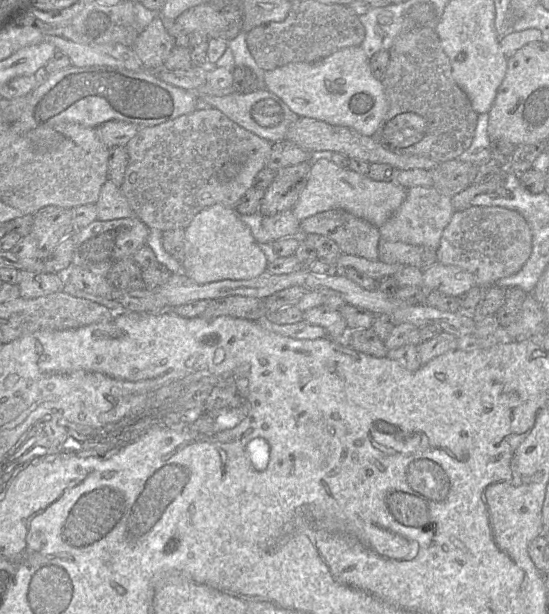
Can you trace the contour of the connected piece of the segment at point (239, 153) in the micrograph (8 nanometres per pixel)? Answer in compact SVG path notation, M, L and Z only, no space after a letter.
M202 105L190 114L179 116L173 120L164 122L153 127L141 128L135 137L133 137L126 145L129 155L128 166L125 171L125 178L120 186L123 195L126 197L129 205L139 218L149 229L159 229L162 231L171 229L186 229L196 214L215 204L221 204L228 208L235 208L244 194L253 187L254 179L258 172L262 170L267 163L270 155L272 144L270 141L257 136L256 134L242 128L232 120L230 120L221 111Z

